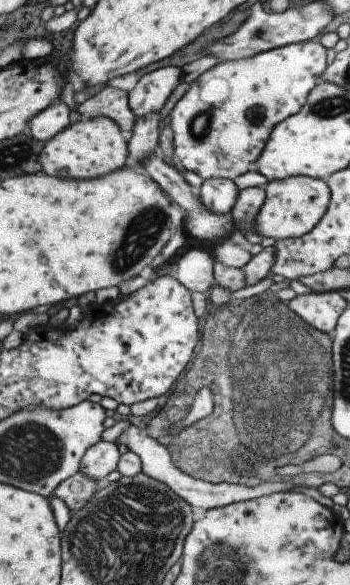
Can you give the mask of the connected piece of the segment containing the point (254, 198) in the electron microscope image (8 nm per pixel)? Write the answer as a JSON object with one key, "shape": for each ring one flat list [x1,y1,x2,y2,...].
{"shape":[[247,187,238,191,237,198,231,207,229,216,234,228,241,232,241,235,250,242,257,244,261,241,261,236,253,230,253,218,257,216,259,208,263,204,264,189]]}

